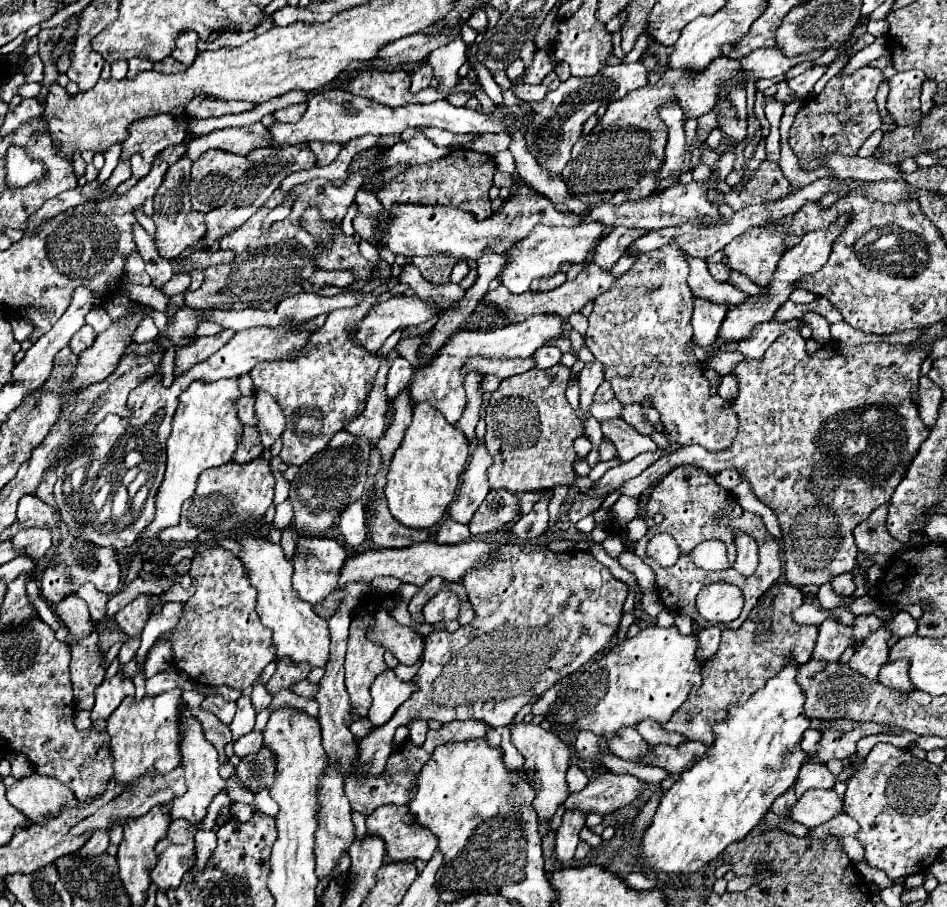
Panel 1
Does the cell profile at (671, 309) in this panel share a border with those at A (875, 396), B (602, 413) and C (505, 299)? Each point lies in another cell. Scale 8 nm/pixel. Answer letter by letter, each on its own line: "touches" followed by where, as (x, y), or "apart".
A: touches (731, 443)
B: touches (618, 401)
C: touches (606, 290)

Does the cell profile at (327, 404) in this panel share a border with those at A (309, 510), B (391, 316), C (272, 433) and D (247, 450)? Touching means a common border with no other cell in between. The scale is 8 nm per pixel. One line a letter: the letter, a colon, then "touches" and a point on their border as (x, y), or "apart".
A: touches (322, 448)
B: touches (361, 344)
C: touches (278, 405)
D: apart

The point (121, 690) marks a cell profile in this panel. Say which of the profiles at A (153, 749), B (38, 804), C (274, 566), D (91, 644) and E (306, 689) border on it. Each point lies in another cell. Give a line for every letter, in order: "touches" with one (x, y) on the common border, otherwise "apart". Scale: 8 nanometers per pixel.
A: touches (119, 705)
B: apart
C: apart
D: touches (95, 695)
E: apart

